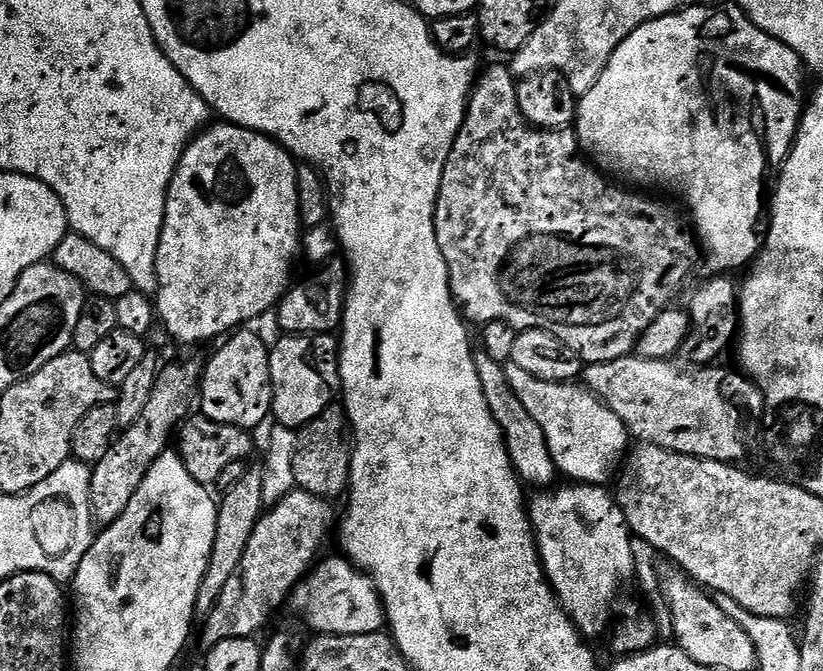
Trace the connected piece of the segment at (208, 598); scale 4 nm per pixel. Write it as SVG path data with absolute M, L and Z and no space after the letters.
M249 467L242 478L230 486L228 491L219 497L216 509L216 529L214 530L214 550L210 554L210 562L206 566L206 574L202 578L202 586L198 586L198 602L196 616L203 618L214 610L218 602L218 594L222 594L226 582L234 570L238 570L238 562L242 562L242 554L246 554L246 545L250 543L250 534L254 534L254 526L266 511L263 502L263 467Z

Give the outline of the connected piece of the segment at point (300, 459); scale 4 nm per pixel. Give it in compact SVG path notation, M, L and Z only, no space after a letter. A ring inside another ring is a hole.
M343 403L332 404L318 418L314 418L306 427L296 432L296 449L293 452L293 470L296 488L332 500L343 497L349 491L352 479L352 450L348 413Z

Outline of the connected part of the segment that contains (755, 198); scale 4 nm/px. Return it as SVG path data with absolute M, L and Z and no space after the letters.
M697 2L697 3L696 3L696 4L695 4L695 5L694 5L694 7L693 7L693 8L682 8L682 9L680 9L680 11L678 11L678 12L671 12L671 14L670 14L670 15L668 15L668 16L660 16L660 17L659 17L659 18L657 18L657 19L656 19L656 20L647 20L647 21L646 21L646 22L645 22L645 23L644 23L644 24L643 24L643 25L642 25L642 26L638 26L638 27L637 27L637 28L636 28L636 29L634 29L634 31L632 31L632 33L630 33L630 34L629 34L629 36L628 36L628 37L626 37L626 38L625 38L625 39L624 39L624 41L623 41L623 42L622 42L622 46L618 46L618 50L614 50L614 54L613 54L613 55L612 55L612 57L611 57L611 58L610 58L610 62L606 62L606 70L602 70L602 74L601 74L601 75L600 75L600 77L599 77L599 78L598 78L598 82L594 82L594 86L590 86L590 90L589 90L589 91L588 91L588 93L587 93L587 94L586 94L586 95L585 95L585 96L581 96L581 97L579 97L579 100L578 100L578 103L577 103L577 106L576 106L576 122L575 122L575 125L574 125L574 131L575 131L575 133L576 133L576 139L577 139L577 140L579 140L579 141L580 141L580 146L581 146L581 149L582 149L582 151L583 151L583 153L584 153L584 155L585 155L585 157L587 157L587 159L588 159L588 160L589 160L589 161L591 161L591 163L592 163L592 164L593 164L593 165L595 165L595 167L596 167L596 168L597 168L597 169L599 169L599 171L601 171L601 172L603 172L603 173L605 173L605 174L607 174L607 175L608 175L608 176L609 176L609 177L612 177L612 178L615 178L615 179L616 179L616 180L617 180L617 181L620 181L620 180L625 180L625 182L624 182L624 181L620 181L620 182L623 182L623 183L624 183L624 184L625 184L625 185L628 185L628 186L639 186L639 187L640 187L640 188L641 188L641 189L644 189L644 190L652 190L652 189L648 189L648 188L661 188L661 190L662 190L662 191L664 191L664 192L673 192L673 194L674 194L674 195L676 195L676 196L681 196L681 198L682 198L682 199L684 199L684 200L685 200L685 202L686 202L686 203L688 203L688 208L689 208L689 210L690 210L690 211L692 211L692 220L693 220L693 221L692 221L692 220L691 220L691 223L692 223L692 224L693 224L693 225L694 225L694 228L695 228L695 224L694 224L694 223L696 223L696 228L697 228L697 229L696 229L696 228L695 228L695 231L696 231L696 232L697 232L697 233L698 233L698 236L699 236L699 232L698 232L698 231L700 231L700 236L701 236L701 237L700 237L700 236L699 236L699 239L700 239L700 240L701 240L701 241L702 241L702 244L703 244L703 240L702 240L702 239L704 239L704 244L705 244L705 246L706 246L706 247L708 247L708 268L709 268L709 270L710 270L710 271L709 271L709 273L712 273L712 274L732 274L732 273L735 273L735 271L734 271L734 270L735 270L735 268L740 268L740 267L742 267L742 268L741 268L741 269L743 269L743 268L744 268L744 267L745 267L745 266L748 266L748 265L751 265L751 264L752 264L752 263L753 263L753 261L755 261L755 259L756 259L756 257L757 257L757 256L759 256L759 254L760 254L760 249L761 249L761 248L763 248L763 247L764 247L764 241L765 241L765 237L764 237L764 235L765 235L765 232L766 232L766 201L767 201L767 200L768 200L768 199L769 199L769 196L770 196L770 189L771 189L771 188L772 188L772 187L773 187L773 184L774 184L774 181L775 181L775 180L776 180L776 179L777 179L777 176L778 176L778 173L779 173L779 171L780 171L780 169L781 169L781 167L782 167L782 165L783 165L783 163L784 163L784 161L785 161L785 160L787 160L787 159L788 159L788 151L789 151L789 150L791 150L791 149L792 149L792 142L793 142L793 140L795 140L795 139L796 139L796 130L797 130L797 128L799 128L799 127L800 127L800 118L801 118L801 115L802 115L802 113L803 113L803 111L804 111L804 109L805 109L805 107L806 107L806 92L805 92L805 96L804 96L804 75L806 75L806 69L805 69L805 66L804 66L804 64L803 64L803 62L802 62L802 61L800 61L800 59L799 59L799 58L798 58L798 54L794 54L794 50L790 50L790 46L786 46L786 45L785 45L785 44L783 44L783 43L782 43L782 42L778 42L778 38L774 38L774 37L773 37L773 36L771 36L771 35L770 35L770 34L766 34L766 33L765 33L765 32L763 32L763 31L762 31L762 30L758 30L758 26L754 26L754 22L750 22L750 21L749 21L749 20L748 20L748 15L747 15L747 14L745 14L745 13L744 13L744 11L742 11L742 9L740 9L740 8L738 8L738 7L736 7L736 5L735 5L735 3L732 3L732 2L728 2L728 4L708 4L708 5L704 5L704 2Z

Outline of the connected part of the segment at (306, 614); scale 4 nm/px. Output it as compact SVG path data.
M335 555L325 564L317 563L296 585L290 600L296 603L297 614L313 628L313 633L325 636L361 636L381 631L386 624L386 613L376 583L351 560Z

